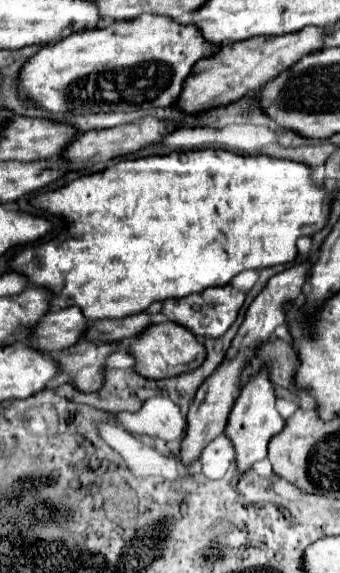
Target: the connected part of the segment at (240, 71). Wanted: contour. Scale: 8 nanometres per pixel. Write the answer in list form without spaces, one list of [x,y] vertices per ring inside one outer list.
[[[304,28],[296,34],[286,36],[258,36],[254,40],[242,40],[242,44],[224,44],[210,56],[198,60],[184,80],[182,94],[174,104],[186,114],[198,114],[202,110],[218,108],[240,100],[246,92],[256,92],[262,84],[276,78],[284,68],[290,68],[302,56],[318,52],[324,44],[324,30],[322,28]]]

